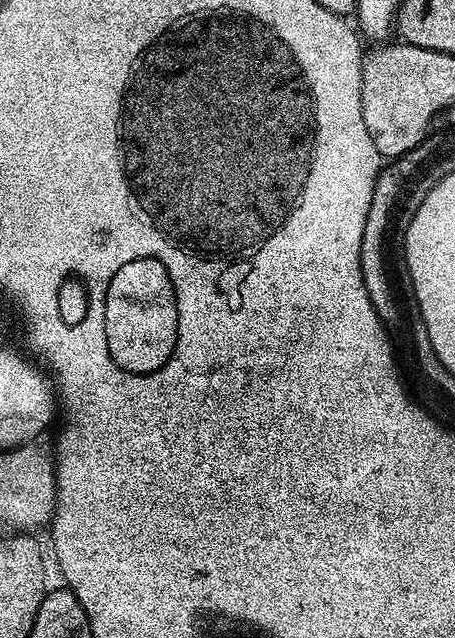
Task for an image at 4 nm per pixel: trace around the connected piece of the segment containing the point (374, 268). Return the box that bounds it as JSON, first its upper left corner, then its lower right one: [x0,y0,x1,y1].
[360,140,433,331]

